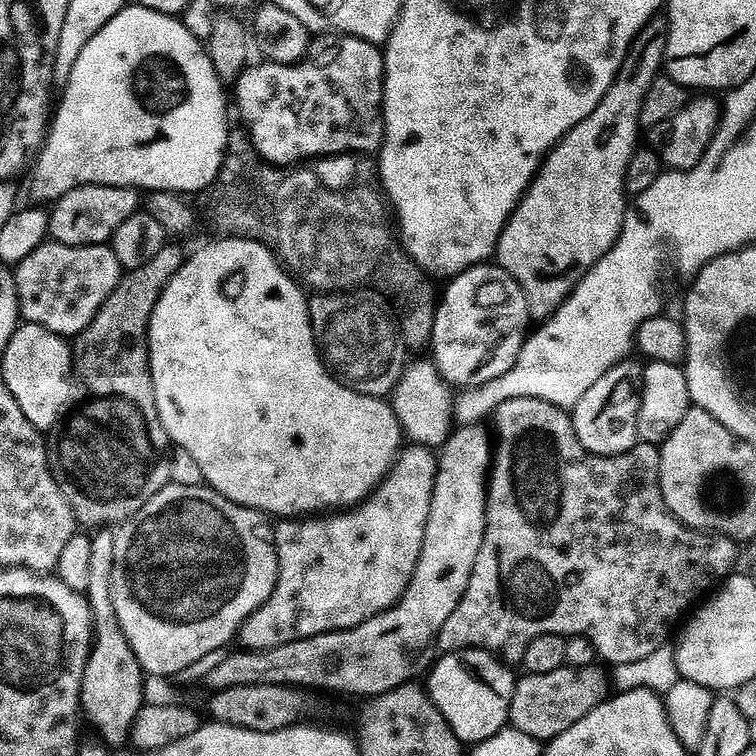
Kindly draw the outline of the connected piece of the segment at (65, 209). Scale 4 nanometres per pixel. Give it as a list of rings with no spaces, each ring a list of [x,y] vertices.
[[[80,184],[74,190],[66,190],[62,198],[51,205],[48,214],[49,237],[63,244],[108,244],[114,230],[138,211],[142,196],[135,188],[119,188],[116,184]]]

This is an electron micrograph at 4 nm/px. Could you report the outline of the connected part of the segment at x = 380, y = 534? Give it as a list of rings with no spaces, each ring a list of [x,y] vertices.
[[[415,442],[409,444],[409,448],[408,445],[401,447],[383,482],[360,504],[331,514],[275,521],[276,529],[270,532],[270,539],[276,547],[278,578],[270,598],[242,622],[238,640],[244,643],[241,645],[245,649],[273,648],[299,636],[353,628],[358,622],[366,622],[366,618],[384,612],[404,595],[422,550],[426,514],[430,514],[430,494],[438,467],[437,453],[431,447]]]

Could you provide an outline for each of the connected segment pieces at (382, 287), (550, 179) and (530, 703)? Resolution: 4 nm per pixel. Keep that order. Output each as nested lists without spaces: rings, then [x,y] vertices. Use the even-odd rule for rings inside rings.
[[[237,130],[237,132],[233,131],[231,133],[231,135],[229,135],[227,151],[225,151],[225,154],[224,154],[224,161],[221,162],[220,169],[218,170],[218,174],[216,175],[216,177],[213,178],[213,180],[211,180],[210,183],[208,183],[207,188],[203,189],[202,197],[203,196],[204,196],[204,216],[206,219],[208,219],[208,224],[210,227],[217,228],[217,230],[220,231],[217,233],[219,233],[219,235],[221,237],[227,238],[230,236],[237,236],[238,238],[246,238],[247,240],[253,240],[254,242],[258,242],[259,244],[264,244],[265,246],[267,246],[267,248],[269,250],[276,253],[277,257],[279,257],[279,259],[282,261],[283,267],[285,269],[287,269],[287,271],[289,273],[291,273],[291,275],[293,277],[295,277],[295,279],[297,281],[299,281],[299,283],[301,285],[307,286],[309,289],[311,289],[310,287],[312,287],[312,290],[315,290],[317,293],[320,293],[320,294],[352,294],[352,293],[355,293],[357,290],[364,290],[364,289],[360,289],[360,288],[369,288],[370,291],[377,292],[377,294],[372,293],[372,294],[375,294],[377,297],[385,296],[385,298],[384,297],[380,297],[380,298],[383,298],[386,301],[387,307],[390,309],[392,315],[395,316],[396,323],[400,325],[400,338],[401,338],[401,340],[404,341],[405,345],[407,345],[407,347],[409,349],[420,348],[423,346],[423,344],[425,347],[425,345],[427,345],[429,343],[429,341],[431,341],[432,327],[434,326],[434,314],[436,313],[436,306],[438,303],[438,288],[435,288],[435,286],[432,285],[432,284],[435,284],[433,277],[429,276],[427,272],[423,272],[420,269],[420,267],[417,266],[411,260],[410,257],[408,257],[408,251],[406,251],[404,249],[403,244],[400,243],[397,233],[394,231],[393,225],[390,223],[390,212],[389,212],[389,209],[386,207],[386,200],[383,195],[381,195],[379,197],[375,197],[375,196],[371,195],[369,191],[357,191],[354,189],[350,189],[348,191],[336,191],[334,189],[328,189],[327,186],[324,185],[323,182],[319,180],[319,178],[316,176],[315,171],[313,171],[313,169],[311,167],[308,167],[308,166],[277,166],[274,164],[269,164],[269,163],[265,162],[265,160],[263,160],[262,157],[260,157],[256,153],[256,149],[253,148],[252,140],[248,137],[248,135],[246,135],[243,131]]]
[[[660,14],[653,16],[650,22],[646,22],[646,26],[642,26],[642,30],[638,30],[634,42],[630,42],[626,50],[626,58],[614,82],[610,82],[610,90],[602,94],[598,106],[594,106],[594,110],[590,110],[590,114],[586,114],[582,122],[575,124],[548,151],[536,172],[536,177],[528,184],[524,197],[517,202],[516,209],[510,214],[498,238],[494,253],[495,263],[505,268],[514,278],[514,282],[518,282],[518,286],[524,291],[528,314],[533,321],[543,322],[554,310],[558,310],[561,302],[571,294],[573,286],[620,237],[626,207],[624,191],[626,166],[638,147],[636,135],[642,132],[640,123],[642,98],[646,98],[646,90],[650,90],[650,82],[654,82],[654,78],[661,75],[664,67],[667,33],[667,19]]]
[[[565,666],[550,670],[550,674],[521,675],[510,698],[508,718],[511,727],[522,730],[522,734],[530,734],[530,738],[541,742],[554,739],[562,734],[562,730],[570,730],[578,718],[590,714],[590,710],[594,710],[594,706],[598,706],[609,695],[609,677],[603,672],[603,667],[596,667]]]

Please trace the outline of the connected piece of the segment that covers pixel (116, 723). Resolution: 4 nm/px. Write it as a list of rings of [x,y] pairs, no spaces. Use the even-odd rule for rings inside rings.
[[[105,526],[97,528],[90,536],[90,586],[86,593],[92,611],[92,648],[86,658],[86,670],[80,679],[80,706],[83,719],[93,728],[95,735],[109,746],[128,744],[128,732],[132,729],[138,710],[146,702],[144,680],[146,673],[140,667],[134,650],[118,626],[118,614],[114,614],[112,575],[114,574],[115,531]]]

